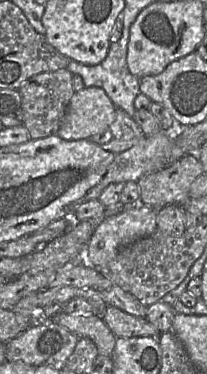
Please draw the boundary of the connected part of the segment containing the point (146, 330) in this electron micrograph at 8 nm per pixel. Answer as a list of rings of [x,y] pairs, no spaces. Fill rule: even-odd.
[[[109,305],[102,320],[116,337],[158,337],[161,333],[145,318],[128,314],[121,309]]]

